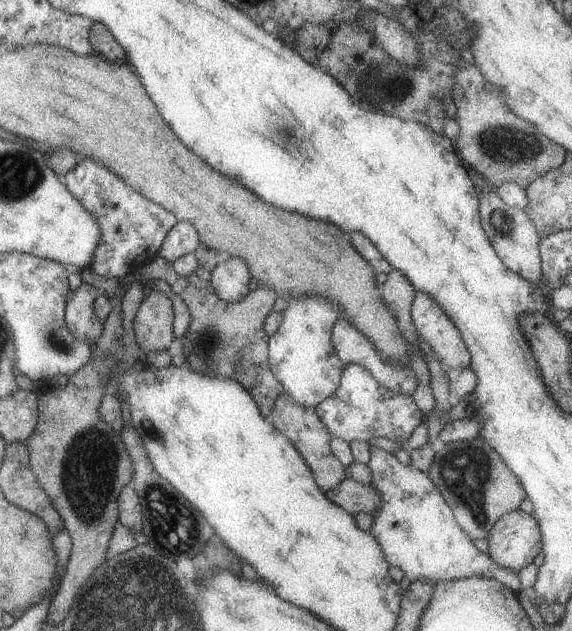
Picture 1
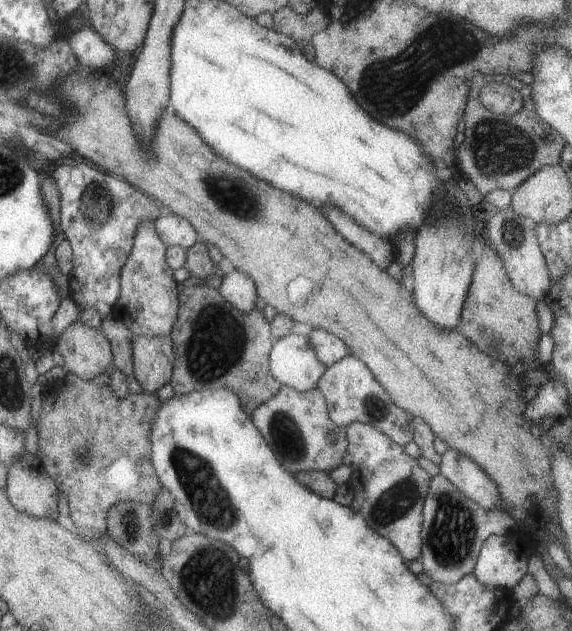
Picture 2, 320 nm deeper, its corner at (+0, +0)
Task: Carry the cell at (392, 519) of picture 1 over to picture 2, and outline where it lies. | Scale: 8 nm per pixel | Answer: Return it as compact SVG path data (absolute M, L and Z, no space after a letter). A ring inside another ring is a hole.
M353 422L345 428L346 452L351 458L349 486L353 490L351 508L363 516L365 524L389 540L406 564L420 557L422 505L430 477L416 460L371 424Z

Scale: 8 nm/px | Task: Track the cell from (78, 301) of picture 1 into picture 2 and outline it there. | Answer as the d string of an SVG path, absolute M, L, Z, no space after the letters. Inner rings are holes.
M79 321L69 324L59 334L55 347L63 360L63 368L81 380L90 380L113 367L110 345L105 336Z

